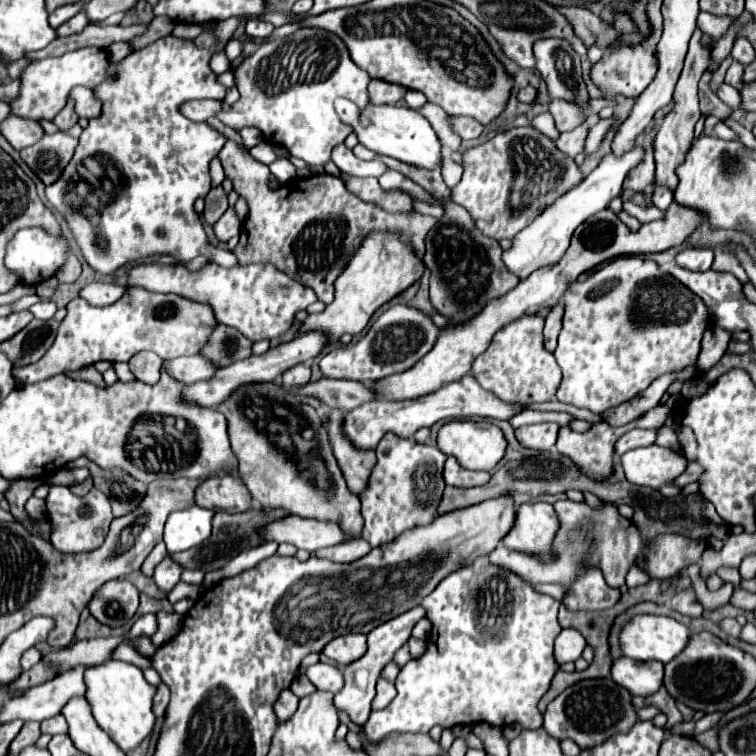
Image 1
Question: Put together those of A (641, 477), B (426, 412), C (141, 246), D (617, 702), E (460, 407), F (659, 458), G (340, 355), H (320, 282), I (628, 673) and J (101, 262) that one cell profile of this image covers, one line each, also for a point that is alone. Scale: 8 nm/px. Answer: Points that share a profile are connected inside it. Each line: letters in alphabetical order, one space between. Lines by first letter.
A F
B E
C J
D
G
H
I

